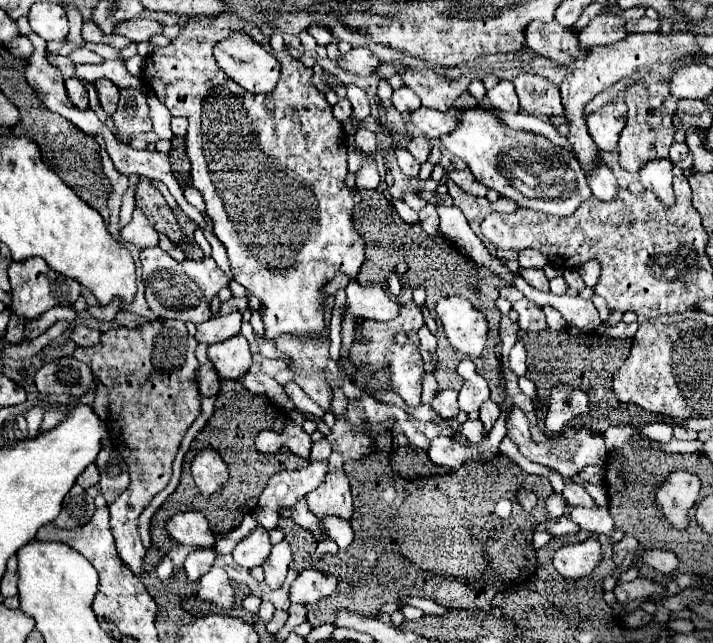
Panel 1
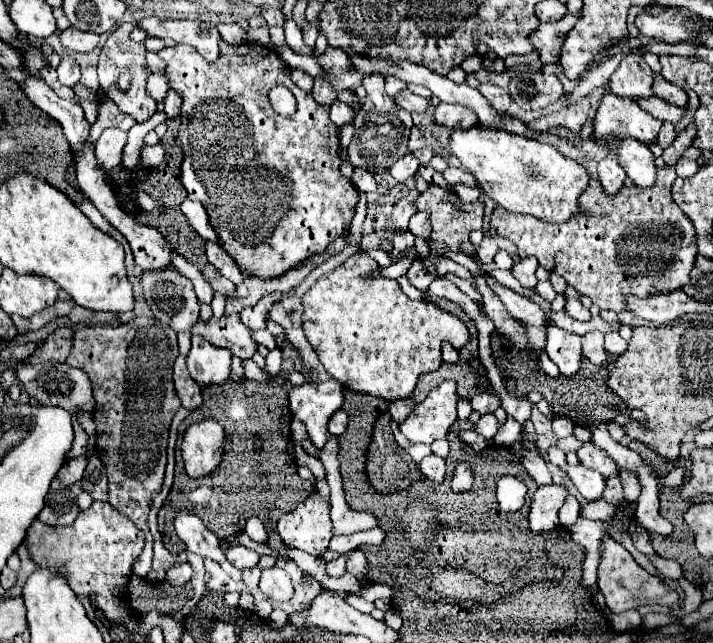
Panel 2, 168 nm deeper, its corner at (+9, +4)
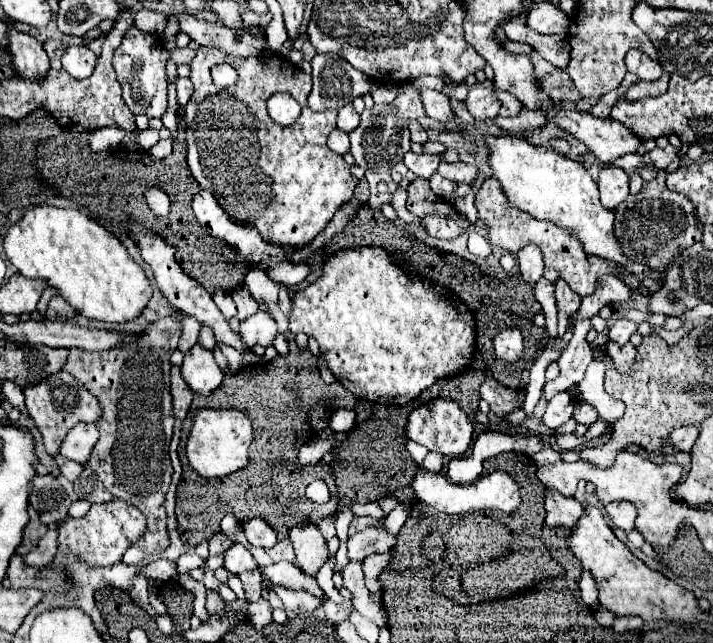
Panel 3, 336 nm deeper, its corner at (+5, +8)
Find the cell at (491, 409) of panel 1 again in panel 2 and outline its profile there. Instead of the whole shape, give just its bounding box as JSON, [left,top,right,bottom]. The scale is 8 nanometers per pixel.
[471,392,501,414]

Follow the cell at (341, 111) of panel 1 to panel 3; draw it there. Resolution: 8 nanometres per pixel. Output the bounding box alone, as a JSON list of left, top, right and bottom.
[337,104,361,132]

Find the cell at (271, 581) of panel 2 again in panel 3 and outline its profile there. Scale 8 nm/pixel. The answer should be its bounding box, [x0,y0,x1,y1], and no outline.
[275,588,323,616]

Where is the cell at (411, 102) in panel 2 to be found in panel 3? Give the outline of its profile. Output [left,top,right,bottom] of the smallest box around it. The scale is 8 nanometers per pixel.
[421,90,453,122]

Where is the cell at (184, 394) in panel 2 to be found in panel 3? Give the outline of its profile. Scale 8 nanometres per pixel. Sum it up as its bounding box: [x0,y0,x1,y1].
[171,366,193,420]

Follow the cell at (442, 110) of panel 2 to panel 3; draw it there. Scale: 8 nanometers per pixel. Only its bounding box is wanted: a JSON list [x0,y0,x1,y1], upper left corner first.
[465,86,499,122]

